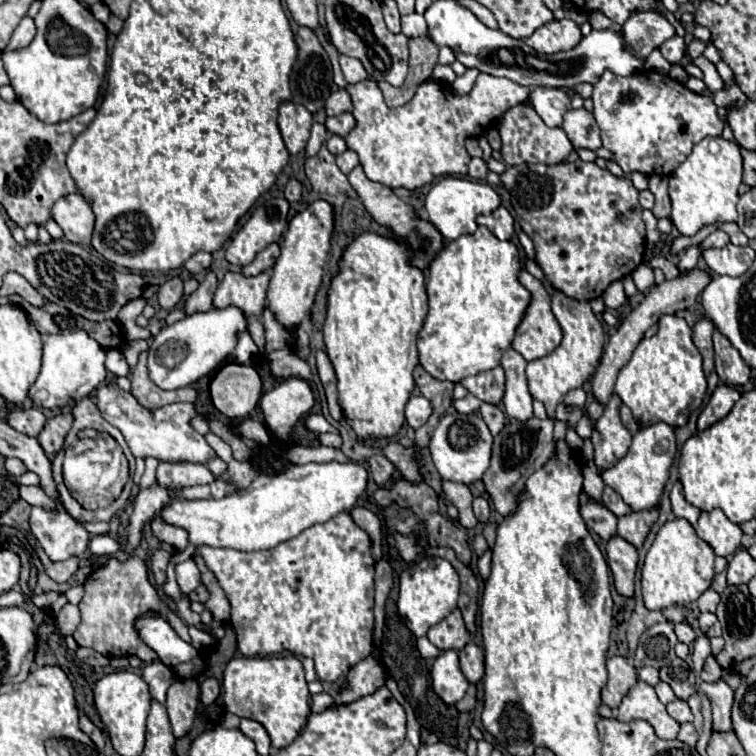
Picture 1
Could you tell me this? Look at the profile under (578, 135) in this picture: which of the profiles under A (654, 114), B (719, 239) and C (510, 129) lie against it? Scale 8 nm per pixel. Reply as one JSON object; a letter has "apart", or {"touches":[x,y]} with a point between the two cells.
{"A":{"touches":[598,127]},"B":"apart","C":{"touches":[567,137]}}

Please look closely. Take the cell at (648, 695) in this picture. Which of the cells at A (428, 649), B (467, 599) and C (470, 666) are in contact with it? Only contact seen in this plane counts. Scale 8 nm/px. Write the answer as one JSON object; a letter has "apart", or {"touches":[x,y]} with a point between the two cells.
{"A":"apart","B":"apart","C":"apart"}

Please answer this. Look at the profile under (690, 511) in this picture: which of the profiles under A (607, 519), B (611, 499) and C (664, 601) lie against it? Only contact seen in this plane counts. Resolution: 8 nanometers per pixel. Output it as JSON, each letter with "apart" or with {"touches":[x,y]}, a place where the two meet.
{"A":"apart","B":"apart","C":{"touches":[684,519]}}

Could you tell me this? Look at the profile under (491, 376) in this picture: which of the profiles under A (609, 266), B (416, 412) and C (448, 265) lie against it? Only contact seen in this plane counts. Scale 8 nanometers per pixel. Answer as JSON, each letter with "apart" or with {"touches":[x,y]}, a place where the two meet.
{"A":"apart","B":"apart","C":{"touches":[479,373]}}

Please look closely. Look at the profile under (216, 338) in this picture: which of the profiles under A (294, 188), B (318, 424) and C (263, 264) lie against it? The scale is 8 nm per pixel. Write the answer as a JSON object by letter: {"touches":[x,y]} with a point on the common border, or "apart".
{"A":"apart","B":"apart","C":"apart"}

